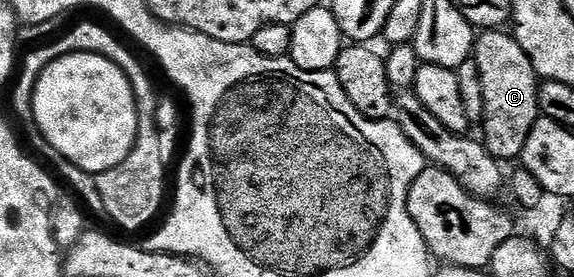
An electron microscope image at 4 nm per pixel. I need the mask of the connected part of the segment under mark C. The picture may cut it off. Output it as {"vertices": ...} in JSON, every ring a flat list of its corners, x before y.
{"vertices":[[489,29,480,32,475,38,475,52,473,54,477,69,480,71,481,86,484,91,485,111,481,128,481,140,486,149,495,160,507,163,507,160,520,158,522,149,528,139,528,135,535,122,540,118,539,112,539,87,541,79,533,71,533,63,525,51,515,42,514,36,510,32,498,29]]}

